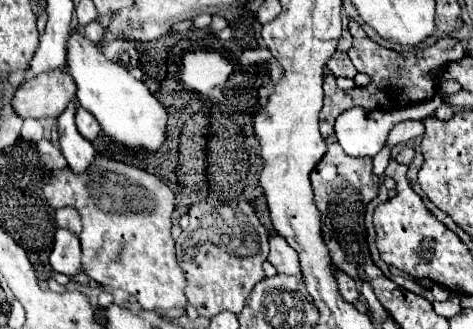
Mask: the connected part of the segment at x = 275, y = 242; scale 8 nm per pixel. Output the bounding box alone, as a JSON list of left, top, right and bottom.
[268,234,300,274]

